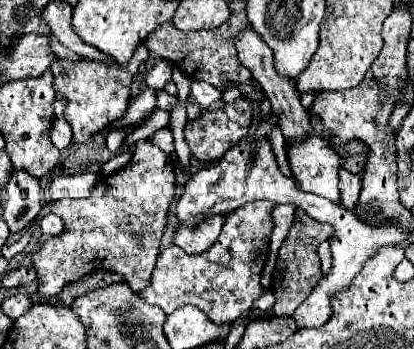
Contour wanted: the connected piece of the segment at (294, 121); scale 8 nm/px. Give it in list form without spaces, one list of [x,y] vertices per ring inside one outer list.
[[[251,27],[243,29],[241,33],[237,33],[235,37],[235,47],[237,47],[237,57],[239,61],[243,63],[243,67],[247,67],[253,75],[253,79],[263,87],[267,99],[271,101],[271,107],[273,111],[277,113],[279,117],[279,129],[283,131],[285,135],[285,141],[291,143],[291,141],[301,141],[307,133],[309,133],[309,115],[307,111],[301,107],[299,103],[299,95],[295,93],[295,81],[291,81],[289,77],[285,75],[279,75],[275,65],[273,65],[273,51],[271,47],[259,37],[259,33],[255,33]]]

